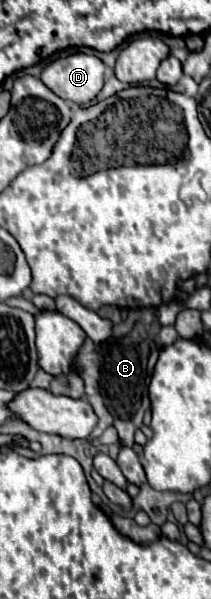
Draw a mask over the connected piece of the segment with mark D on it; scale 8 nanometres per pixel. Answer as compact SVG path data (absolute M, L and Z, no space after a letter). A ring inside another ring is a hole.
M70 54L50 62L42 70L42 82L62 100L74 104L92 102L104 86L106 66L92 54Z

